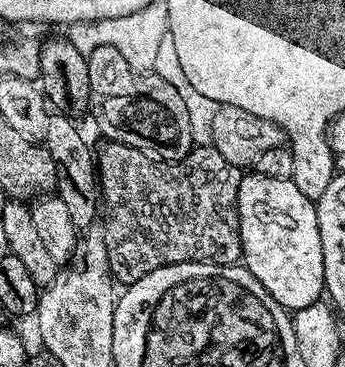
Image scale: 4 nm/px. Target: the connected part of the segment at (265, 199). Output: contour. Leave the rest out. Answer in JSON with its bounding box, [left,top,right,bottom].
[239,172,325,312]

